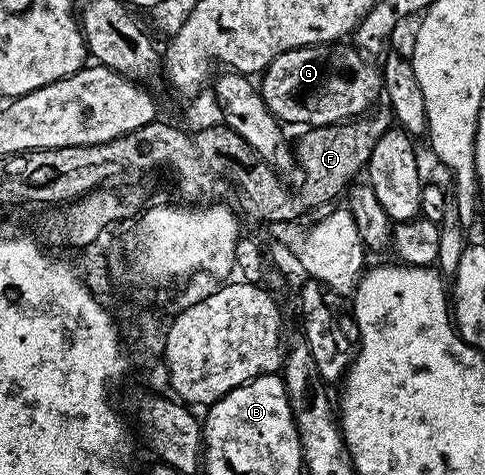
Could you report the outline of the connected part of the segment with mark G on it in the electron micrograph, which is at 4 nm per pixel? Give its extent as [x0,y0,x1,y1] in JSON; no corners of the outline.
[259,42,383,128]

